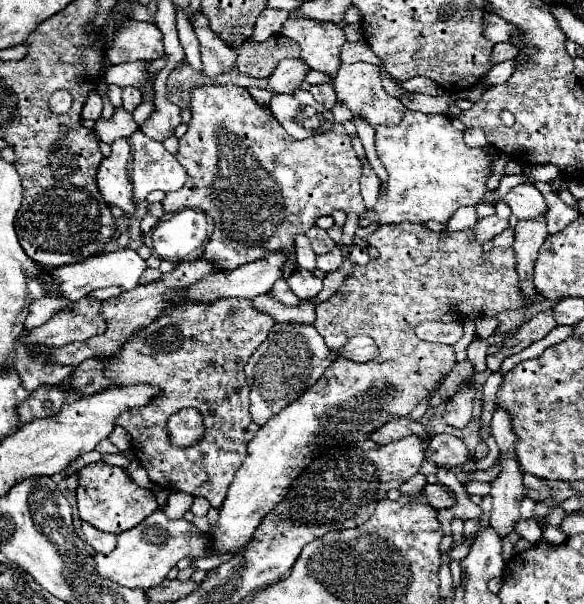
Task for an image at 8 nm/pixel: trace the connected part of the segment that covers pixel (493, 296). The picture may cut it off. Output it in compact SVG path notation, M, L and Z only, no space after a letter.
M402 223L402 225L380 225L370 237L364 239L366 243L372 243L372 247L376 247L380 251L380 257L370 261L368 265L354 265L352 273L350 275L368 275L368 277L346 277L342 287L324 303L320 303L316 307L316 323L314 327L320 331L320 335L326 339L326 343L346 343L350 337L358 335L358 333L364 333L364 335L370 335L378 349L380 349L380 355L374 359L374 361L368 361L368 363L354 363L354 361L348 361L348 359L336 359L332 367L328 367L328 371L324 373L322 379L316 381L316 385L312 385L308 389L308 393L304 393L302 397L298 397L298 401L292 401L286 409L282 409L282 413L276 413L266 425L262 425L258 429L258 433L254 435L254 439L248 443L248 457L244 459L242 467L238 469L230 489L228 489L228 495L224 499L224 505L220 509L220 519L216 523L216 527L210 531L210 537L212 537L212 553L214 555L222 555L222 553L230 553L242 545L246 545L254 533L254 529L262 523L262 519L270 513L270 509L274 509L274 505L278 505L278 501L282 501L282 497L286 497L290 485L294 483L294 479L298 477L298 473L302 473L302 469L306 469L306 465L318 457L318 453L324 453L324 445L340 445L344 441L350 439L350 443L362 443L370 437L370 433L374 433L376 429L380 429L382 425L386 425L386 421L392 421L392 419L400 419L400 417L406 417L420 401L424 401L438 385L442 379L448 377L448 373L452 371L452 367L456 365L456 355L454 355L454 347L448 347L448 345L434 345L434 343L426 343L426 341L420 341L414 333L416 325L420 321L444 321L444 323L452 323L452 321L460 321L464 323L468 317L472 317L474 313L484 313L488 309L496 309L498 313L502 311L516 311L516 309L522 309L526 307L530 301L522 301L522 293L518 293L518 273L514 269L514 249L492 249L490 253L484 253L482 245L474 243L474 229L468 227L468 229L462 229L462 231L446 231L446 233L434 233L430 231L426 225L418 225L418 223Z

